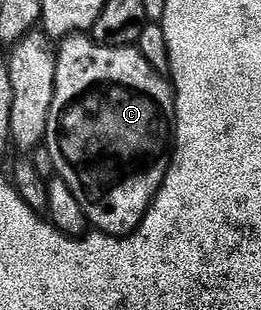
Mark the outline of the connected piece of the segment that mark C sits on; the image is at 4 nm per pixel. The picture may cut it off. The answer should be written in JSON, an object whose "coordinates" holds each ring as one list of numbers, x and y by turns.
{"coordinates":[[87,35,66,38,60,45,63,46,58,46,55,58,57,83,45,144,53,157,57,176,67,184,69,191,73,191,88,222,98,232,111,237,126,237,142,223,171,165,176,94,170,80,151,66,138,48,99,45]]}

